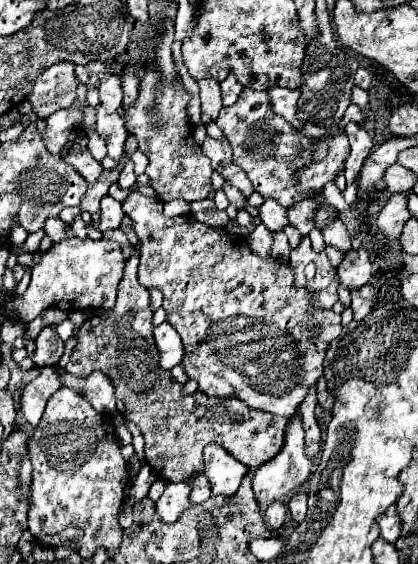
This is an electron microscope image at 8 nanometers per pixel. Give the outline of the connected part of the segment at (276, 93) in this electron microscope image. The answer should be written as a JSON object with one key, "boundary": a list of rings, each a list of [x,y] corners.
{"boundary":[[[271,87],[267,89],[269,93],[269,105],[273,109],[275,115],[281,115],[285,121],[289,121],[295,129],[303,127],[303,123],[297,119],[295,111],[297,111],[297,99],[299,99],[299,91],[293,89],[285,89],[285,87]]]}

